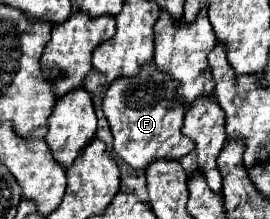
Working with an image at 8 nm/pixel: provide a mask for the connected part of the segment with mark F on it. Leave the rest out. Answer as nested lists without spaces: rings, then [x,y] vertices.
[[[153,60],[151,64],[143,64],[141,72],[131,76],[131,80],[115,80],[109,86],[103,98],[103,112],[115,138],[115,152],[131,168],[145,170],[157,158],[181,160],[195,148],[181,132],[185,108],[183,104],[171,104],[171,96],[175,96],[175,80],[159,72]]]

